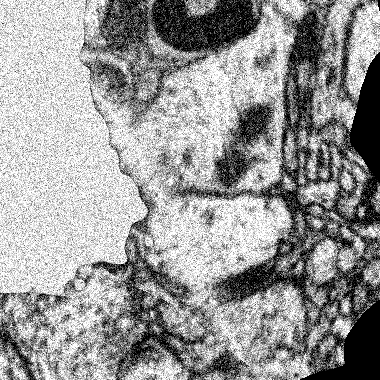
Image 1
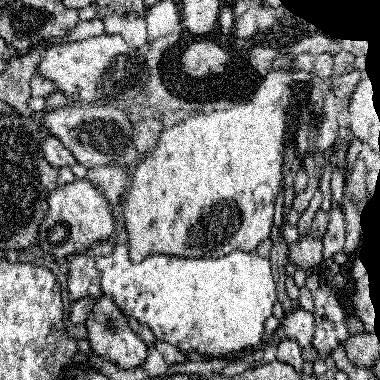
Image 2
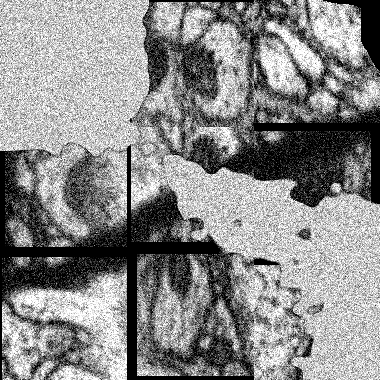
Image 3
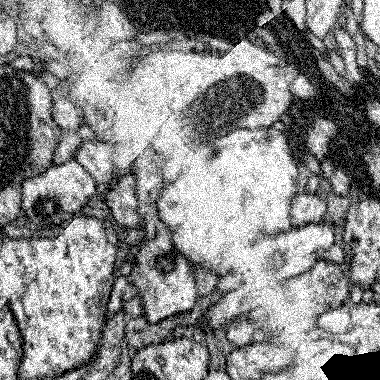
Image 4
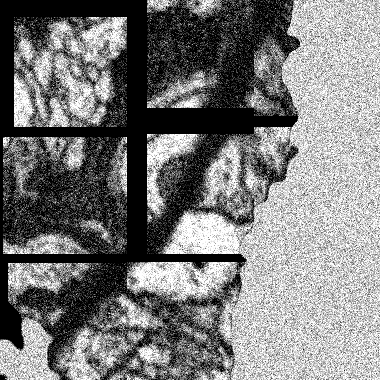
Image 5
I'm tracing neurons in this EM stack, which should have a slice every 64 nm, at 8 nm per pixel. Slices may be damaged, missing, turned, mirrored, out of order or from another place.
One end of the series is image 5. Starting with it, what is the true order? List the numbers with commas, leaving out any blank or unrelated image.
5, 4, 3, 2, 1

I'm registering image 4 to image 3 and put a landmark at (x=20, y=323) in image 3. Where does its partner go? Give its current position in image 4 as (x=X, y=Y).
(x=299, y=280)

